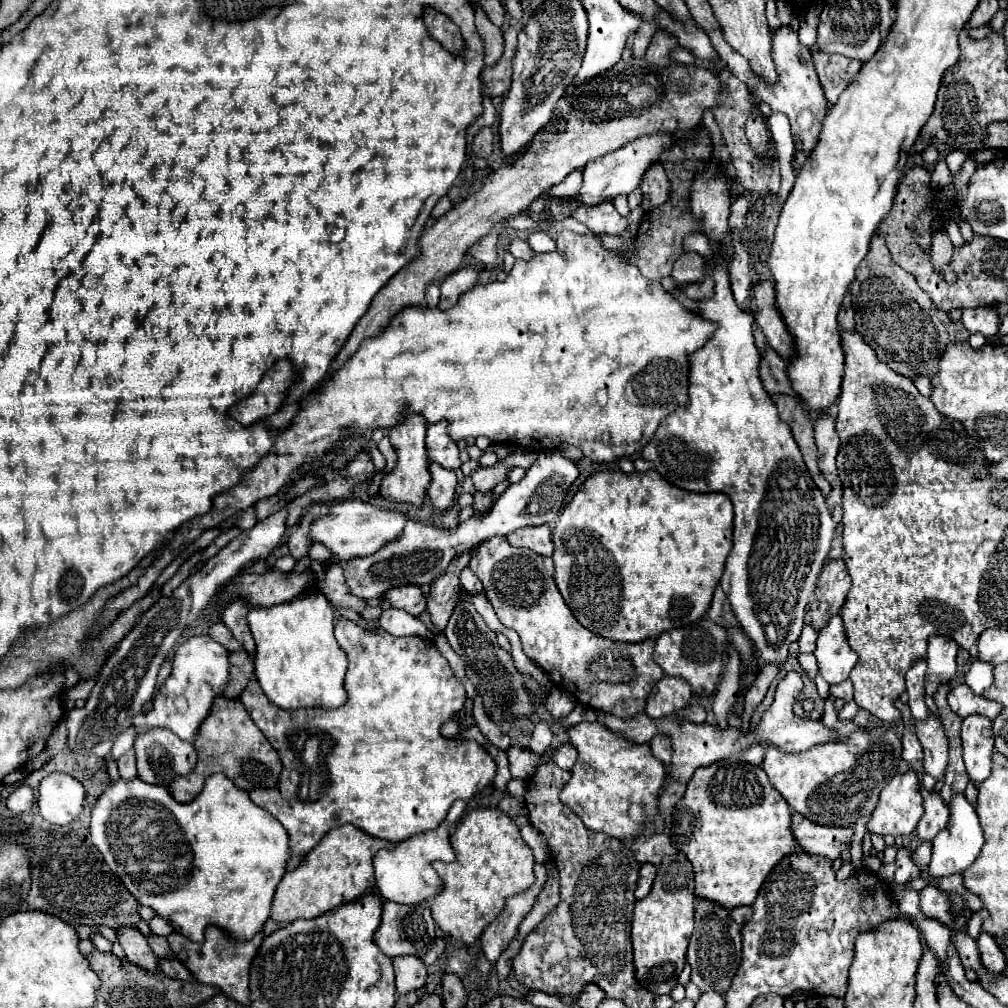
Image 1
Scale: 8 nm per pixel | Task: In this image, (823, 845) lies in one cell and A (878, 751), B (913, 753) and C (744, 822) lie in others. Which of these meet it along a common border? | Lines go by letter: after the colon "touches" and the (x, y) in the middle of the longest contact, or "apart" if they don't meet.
A: touches (816, 822)
B: apart
C: touches (791, 832)

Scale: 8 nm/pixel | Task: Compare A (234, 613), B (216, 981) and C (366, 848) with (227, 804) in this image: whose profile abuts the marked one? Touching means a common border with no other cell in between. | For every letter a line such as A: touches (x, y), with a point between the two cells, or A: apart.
A: apart
B: touches (220, 929)
C: touches (273, 894)

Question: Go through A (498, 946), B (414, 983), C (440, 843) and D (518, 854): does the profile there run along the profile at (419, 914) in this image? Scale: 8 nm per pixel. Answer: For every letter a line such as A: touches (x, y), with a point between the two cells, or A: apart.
A: apart
B: touches (408, 955)
C: touches (403, 904)
D: touches (431, 913)

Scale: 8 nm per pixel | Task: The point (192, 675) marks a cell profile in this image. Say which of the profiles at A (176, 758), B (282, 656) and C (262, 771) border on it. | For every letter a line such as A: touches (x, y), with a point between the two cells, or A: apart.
A: touches (169, 730)
B: apart
C: touches (205, 717)

